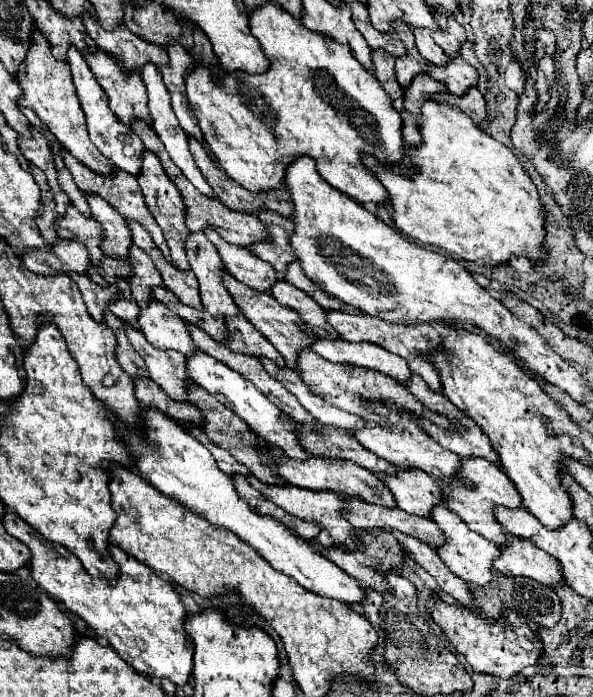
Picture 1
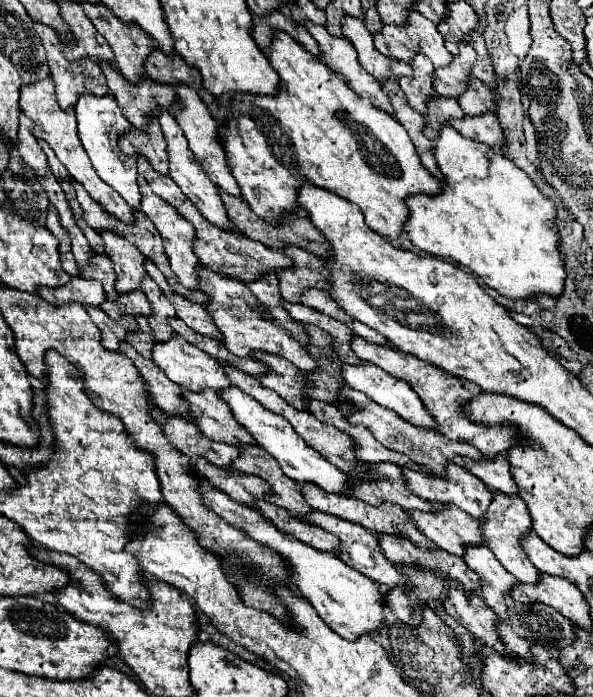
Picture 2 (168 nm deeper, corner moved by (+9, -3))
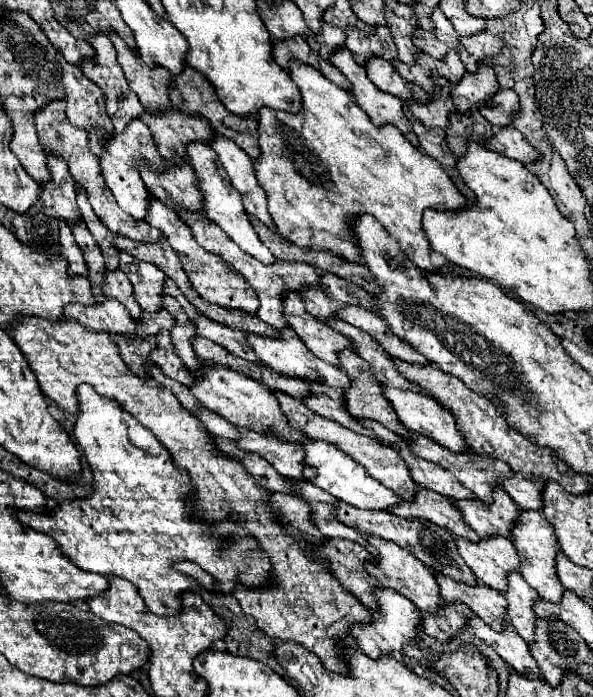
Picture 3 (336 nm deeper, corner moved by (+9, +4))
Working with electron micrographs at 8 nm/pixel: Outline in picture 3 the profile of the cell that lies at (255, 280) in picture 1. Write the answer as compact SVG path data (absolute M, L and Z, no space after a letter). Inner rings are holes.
M287 296L285 304L285 316L291 328L297 332L297 336L305 342L305 346L321 360L341 366L339 362L339 352L347 350L353 346L353 342L333 328L329 328L325 322L317 320L305 310L305 304L301 296Z

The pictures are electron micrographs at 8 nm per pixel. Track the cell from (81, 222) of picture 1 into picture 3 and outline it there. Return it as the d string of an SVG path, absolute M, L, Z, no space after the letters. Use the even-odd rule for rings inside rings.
M107 270L107 278L105 278L105 296L113 296L117 298L129 312L135 320L141 318L141 306L139 302L135 300L135 294L133 294L133 286L129 282L129 278L121 272L121 270L115 270L115 272L109 272Z

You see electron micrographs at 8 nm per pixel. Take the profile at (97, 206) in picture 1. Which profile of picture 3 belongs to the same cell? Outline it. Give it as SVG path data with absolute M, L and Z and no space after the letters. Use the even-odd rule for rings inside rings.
M121 252L119 256L119 270L127 274L135 288L137 302L145 312L159 312L163 310L163 284L165 276L159 268L153 268L153 264L139 262L133 256L127 256L127 252Z

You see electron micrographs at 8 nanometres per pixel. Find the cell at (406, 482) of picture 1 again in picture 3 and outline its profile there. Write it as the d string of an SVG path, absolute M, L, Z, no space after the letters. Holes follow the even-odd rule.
M455 536L455 542L457 542L457 548L459 548L459 554L463 556L463 560L467 562L467 566L475 572L475 576L489 588L497 590L497 592L507 592L507 576L511 572L519 572L521 568L521 560L519 560L519 554L513 546L513 542L509 538L491 538L491 540L481 540L479 544L467 544L467 540L457 540Z

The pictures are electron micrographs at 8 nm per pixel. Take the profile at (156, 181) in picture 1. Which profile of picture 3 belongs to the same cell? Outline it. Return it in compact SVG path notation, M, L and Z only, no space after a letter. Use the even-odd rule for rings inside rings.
M151 198L151 212L147 214L147 222L155 228L159 228L165 238L169 240L169 244L177 250L181 264L195 288L195 292L205 298L211 304L217 304L221 308L227 310L239 310L243 314L255 316L259 310L259 300L255 296L255 292L249 288L249 284L239 276L239 272L233 272L233 268L229 264L225 264L225 260L219 260L219 256L211 256L209 252L203 252L203 248L199 248L199 244L195 242L191 230L187 224L183 224L183 220L165 204L159 204L159 200Z

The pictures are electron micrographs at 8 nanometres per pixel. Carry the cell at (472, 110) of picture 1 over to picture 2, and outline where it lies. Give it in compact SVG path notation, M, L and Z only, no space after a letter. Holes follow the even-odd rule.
M483 111L479 115L465 115L461 119L449 119L449 123L465 137L499 149L503 141L503 129L493 111Z

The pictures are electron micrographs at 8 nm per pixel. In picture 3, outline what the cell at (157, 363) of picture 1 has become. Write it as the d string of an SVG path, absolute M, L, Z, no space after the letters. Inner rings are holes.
M239 428L243 432L243 440L237 442L237 446L245 452L255 452L263 456L269 464L275 466L275 470L289 478L289 480L305 480L303 466L305 466L305 450L297 444L281 444L271 434L259 434L249 428Z

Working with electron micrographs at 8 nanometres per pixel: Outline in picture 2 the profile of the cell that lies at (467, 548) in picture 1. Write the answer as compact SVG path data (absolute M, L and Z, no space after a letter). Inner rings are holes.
M465 545L463 559L471 571L479 575L479 589L475 591L479 597L485 599L485 603L501 617L505 613L505 599L503 595L515 585L515 577L487 551L483 545Z

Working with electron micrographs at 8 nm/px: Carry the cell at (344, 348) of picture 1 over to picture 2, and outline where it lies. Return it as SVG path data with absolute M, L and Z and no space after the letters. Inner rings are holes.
M363 361L361 365L343 365L341 367L341 377L343 381L349 385L349 387L355 387L363 393L367 393L371 399L375 399L379 405L395 411L397 415L401 415L403 419L407 419L409 423L417 425L417 427L427 427L427 429L435 429L435 423L433 423L433 417L429 415L429 411L425 409L425 405L417 399L415 391L411 389L411 385L403 379L397 379L393 375L389 375L387 371L379 369L375 363L371 361Z

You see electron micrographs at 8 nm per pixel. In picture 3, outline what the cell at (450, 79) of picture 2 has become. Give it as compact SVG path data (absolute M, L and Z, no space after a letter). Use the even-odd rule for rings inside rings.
M485 64L483 68L479 68L477 74L467 72L467 76L463 76L463 80L453 86L451 96L459 112L471 114L471 110L477 110L483 104L487 104L497 90L499 84L493 74L493 66Z

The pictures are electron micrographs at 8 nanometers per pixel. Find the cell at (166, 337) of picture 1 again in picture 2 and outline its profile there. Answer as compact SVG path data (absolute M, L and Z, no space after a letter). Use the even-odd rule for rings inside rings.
M173 333L169 341L155 341L153 349L151 349L151 359L159 365L159 369L175 383L179 383L185 389L213 389L219 391L223 387L229 387L231 383L227 383L227 377L223 375L223 371L219 371L219 365L213 357L209 357L207 353L199 351L193 343L185 341L181 335Z

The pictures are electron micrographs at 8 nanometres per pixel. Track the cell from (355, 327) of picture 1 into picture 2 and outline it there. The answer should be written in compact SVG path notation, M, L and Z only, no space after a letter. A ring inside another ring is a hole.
M353 335L351 337L351 349L353 353L359 357L359 359L365 359L365 361L371 361L375 365L379 365L381 369L385 369L387 373L399 377L399 379L405 379L413 391L419 395L419 399L423 401L423 405L427 407L427 411L433 415L435 423L439 425L437 431L441 435L445 435L447 439L451 441L467 441L471 445L475 445L485 457L495 457L497 453L503 453L507 451L515 441L517 441L517 433L513 429L507 429L507 427L501 427L501 429L487 429L483 425L477 425L477 423L471 423L463 413L461 413L461 405L465 403L465 399L469 399L471 395L477 395L481 391L479 385L463 379L463 377L457 377L457 375L451 375L451 373L445 373L441 367L435 367L433 363L429 361L423 361L411 353L403 353L395 347L389 347L389 345L377 345L377 343L369 343L365 341L363 337L359 335Z

